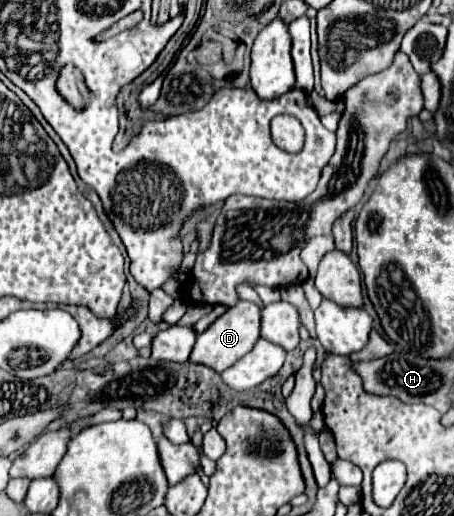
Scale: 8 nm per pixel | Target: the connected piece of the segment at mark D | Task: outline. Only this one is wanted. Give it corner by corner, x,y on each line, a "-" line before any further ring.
239,301
235,307
227,309
205,333
197,335
197,343
191,353
191,361
209,365
217,373
223,373
227,367
235,365
247,351
253,349
257,339
261,337
261,307
251,301

